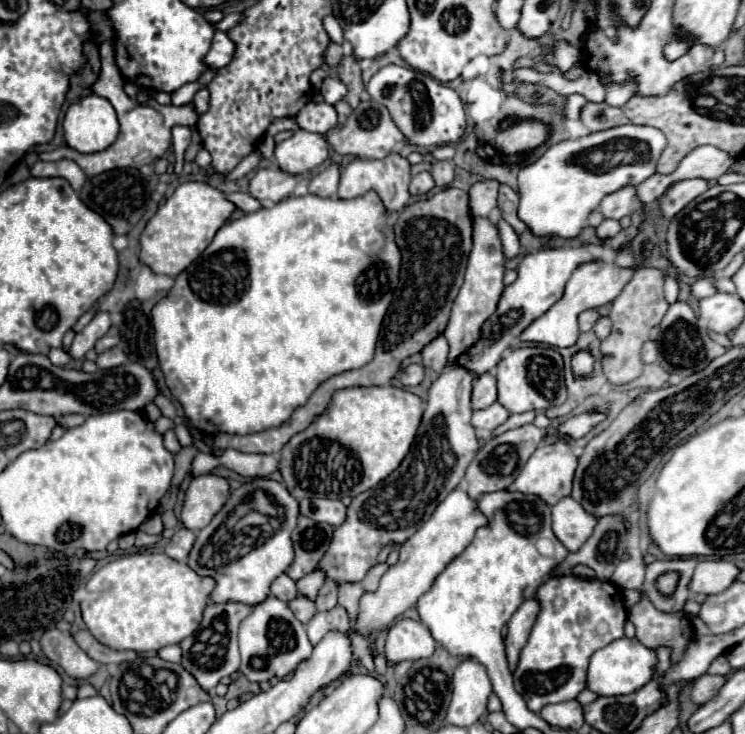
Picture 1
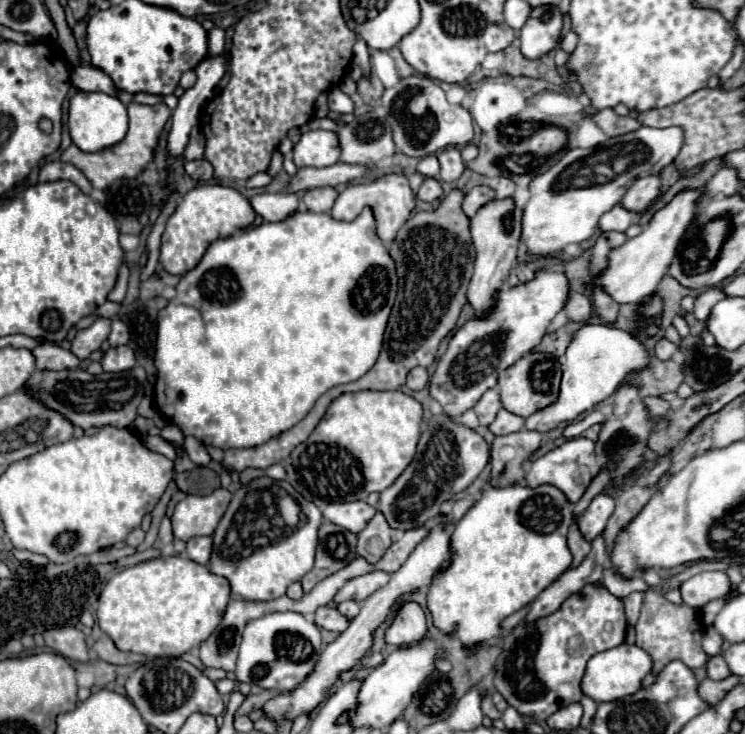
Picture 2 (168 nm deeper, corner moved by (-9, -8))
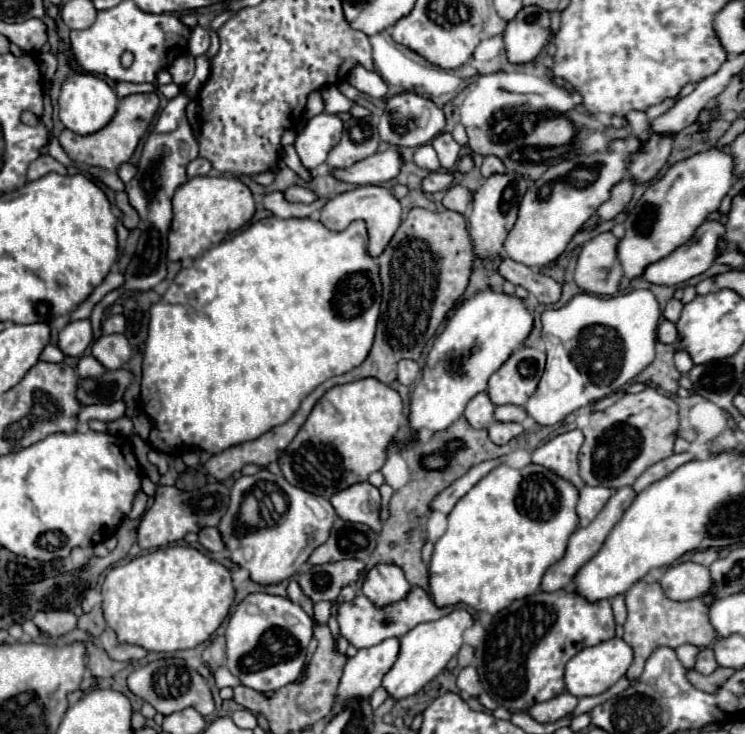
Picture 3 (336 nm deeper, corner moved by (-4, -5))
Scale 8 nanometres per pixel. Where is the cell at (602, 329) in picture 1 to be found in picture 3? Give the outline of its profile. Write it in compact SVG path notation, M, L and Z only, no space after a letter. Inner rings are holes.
M603 232L583 244L575 268L575 282L587 294L615 296L619 292L623 270L617 260L617 242L611 232Z

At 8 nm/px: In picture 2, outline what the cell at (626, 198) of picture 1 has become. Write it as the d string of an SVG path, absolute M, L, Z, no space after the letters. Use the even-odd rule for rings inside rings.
M650 175L650 177L640 177L632 183L632 187L626 191L622 205L628 211L644 211L656 197L660 195L660 175Z

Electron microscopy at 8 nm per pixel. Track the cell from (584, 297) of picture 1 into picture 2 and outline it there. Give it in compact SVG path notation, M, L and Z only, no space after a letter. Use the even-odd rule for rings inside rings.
M702 187L684 189L676 193L676 197L670 203L666 203L662 209L658 209L652 215L652 219L648 221L646 229L640 235L628 239L622 247L614 249L608 255L610 259L608 269L600 277L590 279L590 285L596 283L602 285L616 303L640 303L644 297L650 297L656 291L660 279L666 275L682 235L694 223L694 217L700 211L700 197L702 197Z

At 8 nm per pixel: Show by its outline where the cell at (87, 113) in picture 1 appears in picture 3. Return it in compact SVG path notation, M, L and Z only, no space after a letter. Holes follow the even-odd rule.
M71 74L59 94L59 118L67 130L77 132L79 136L89 136L93 132L99 132L101 128L105 128L105 124L109 124L109 120L113 120L117 104L119 98L105 80L91 74Z

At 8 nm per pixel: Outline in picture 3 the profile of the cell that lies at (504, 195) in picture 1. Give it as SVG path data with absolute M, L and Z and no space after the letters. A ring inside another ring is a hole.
M487 156L487 158L483 160L483 166L481 166L483 178L489 178L489 176L501 174L501 172L505 172L505 166L503 166L503 162L501 162L497 156Z

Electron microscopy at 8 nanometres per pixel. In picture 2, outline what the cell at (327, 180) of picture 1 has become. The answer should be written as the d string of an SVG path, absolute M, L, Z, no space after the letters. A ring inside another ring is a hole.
M320 187L310 189L304 193L302 201L306 203L306 209L312 213L330 213L330 207L334 205L334 199L338 197L338 191L332 187Z

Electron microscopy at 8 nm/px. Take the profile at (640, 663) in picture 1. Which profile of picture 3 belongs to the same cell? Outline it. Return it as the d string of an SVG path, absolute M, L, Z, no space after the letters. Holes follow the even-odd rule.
M611 638L611 640L601 642L597 646L585 648L567 662L567 668L565 668L567 692L577 698L599 696L607 688L611 688L619 678L625 676L629 664L633 664L633 648L629 644L625 644L621 638Z

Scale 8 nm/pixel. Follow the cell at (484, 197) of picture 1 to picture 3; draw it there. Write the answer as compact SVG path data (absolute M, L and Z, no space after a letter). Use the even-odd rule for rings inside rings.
M451 186L443 198L443 206L459 214L467 214L471 206L471 192L465 186Z

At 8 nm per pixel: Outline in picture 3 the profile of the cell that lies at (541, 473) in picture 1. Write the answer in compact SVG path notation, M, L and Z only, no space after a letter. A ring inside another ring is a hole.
M573 430L545 442L531 454L533 464L541 464L551 472L557 472L563 480L569 480L575 488L583 488L585 482L579 476L579 450L583 444L581 430Z

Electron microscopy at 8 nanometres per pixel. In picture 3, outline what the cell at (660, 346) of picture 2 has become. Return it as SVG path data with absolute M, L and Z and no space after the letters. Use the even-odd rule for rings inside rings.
M663 320L657 330L657 340L663 344L675 344L675 338L677 338L677 326L669 320Z

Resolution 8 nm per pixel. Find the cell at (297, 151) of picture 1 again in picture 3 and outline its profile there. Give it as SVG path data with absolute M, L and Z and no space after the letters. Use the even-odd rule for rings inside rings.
M321 112L313 116L295 140L295 148L303 166L307 170L313 170L323 164L327 160L329 150L337 144L337 140L341 140L341 132L343 122L335 114Z

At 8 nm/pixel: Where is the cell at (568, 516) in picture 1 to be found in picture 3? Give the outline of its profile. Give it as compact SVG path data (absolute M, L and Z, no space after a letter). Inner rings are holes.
M583 486L579 490L579 502L577 502L577 516L579 526L585 528L591 524L591 520L603 510L607 500L611 498L613 490L605 486Z

